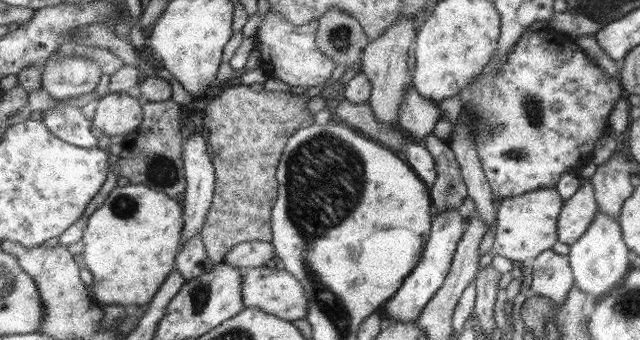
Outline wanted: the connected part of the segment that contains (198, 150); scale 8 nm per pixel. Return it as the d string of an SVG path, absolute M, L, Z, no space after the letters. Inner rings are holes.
M194 131L192 133L191 138L184 139L182 146L186 178L186 189L181 200L183 211L182 243L188 240L188 238L195 236L203 228L207 213L209 208L211 208L216 181L213 163L207 154L207 143L201 133Z

